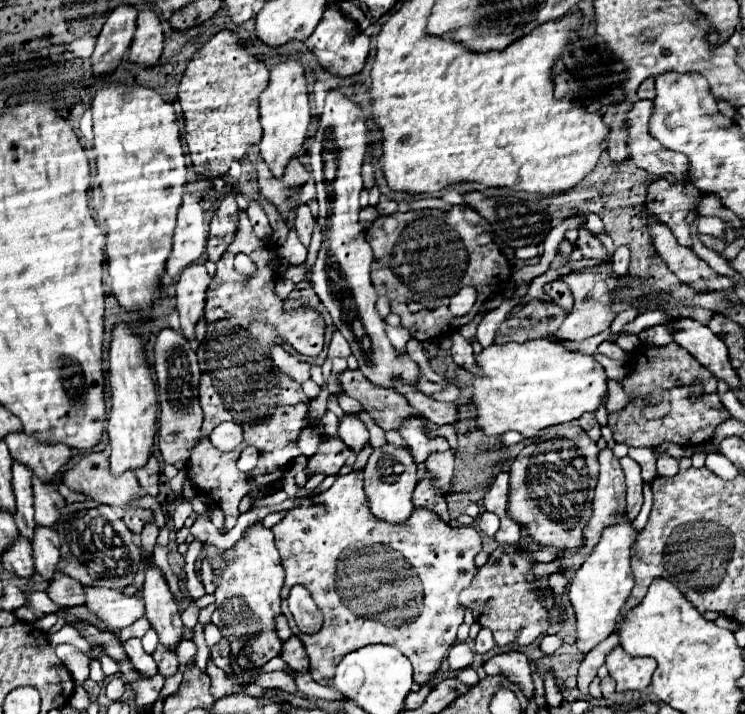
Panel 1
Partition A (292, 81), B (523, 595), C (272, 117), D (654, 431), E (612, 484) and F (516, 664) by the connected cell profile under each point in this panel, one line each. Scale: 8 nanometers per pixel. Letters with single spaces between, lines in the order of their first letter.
A C
B
D
E
F

